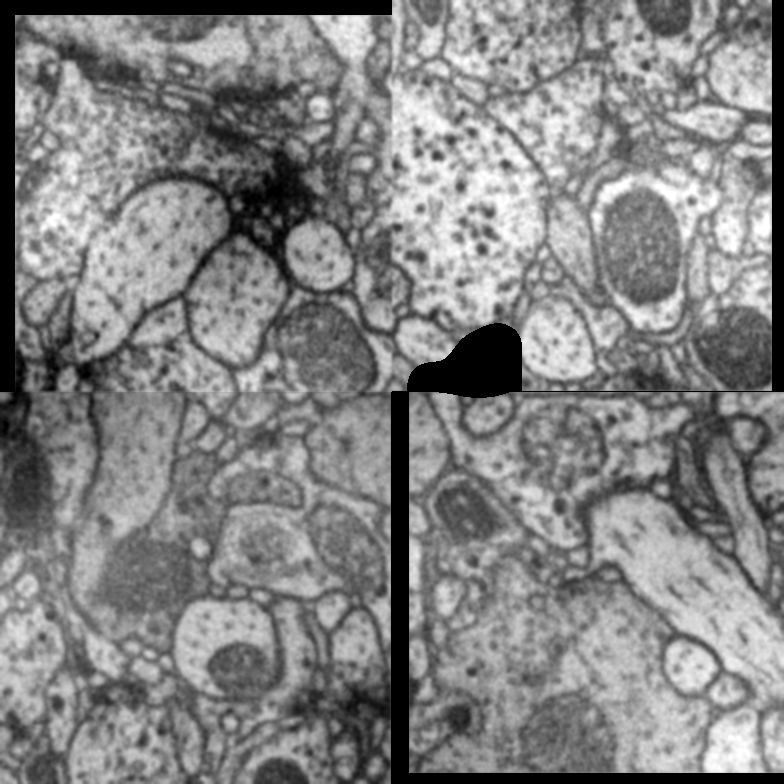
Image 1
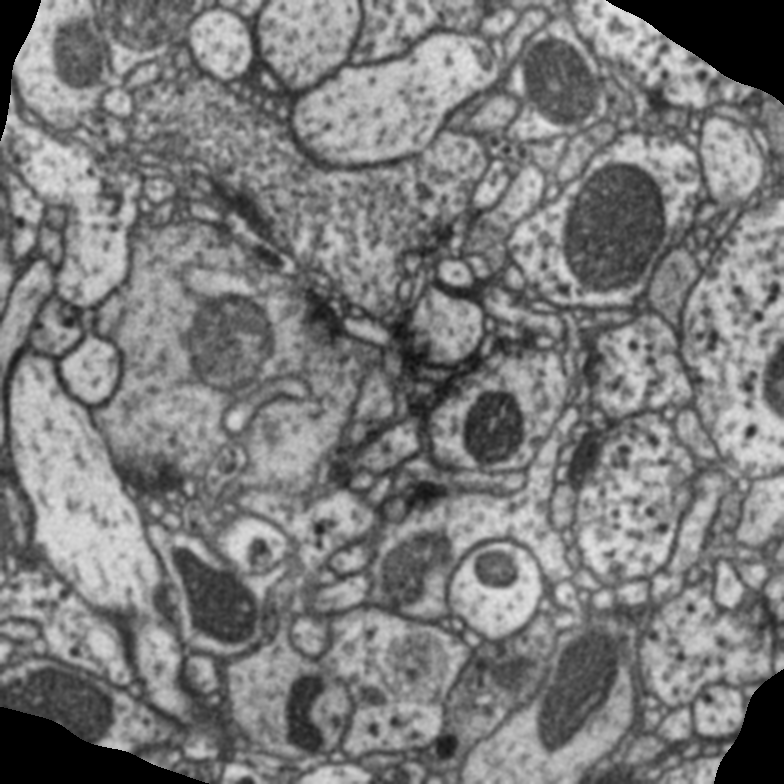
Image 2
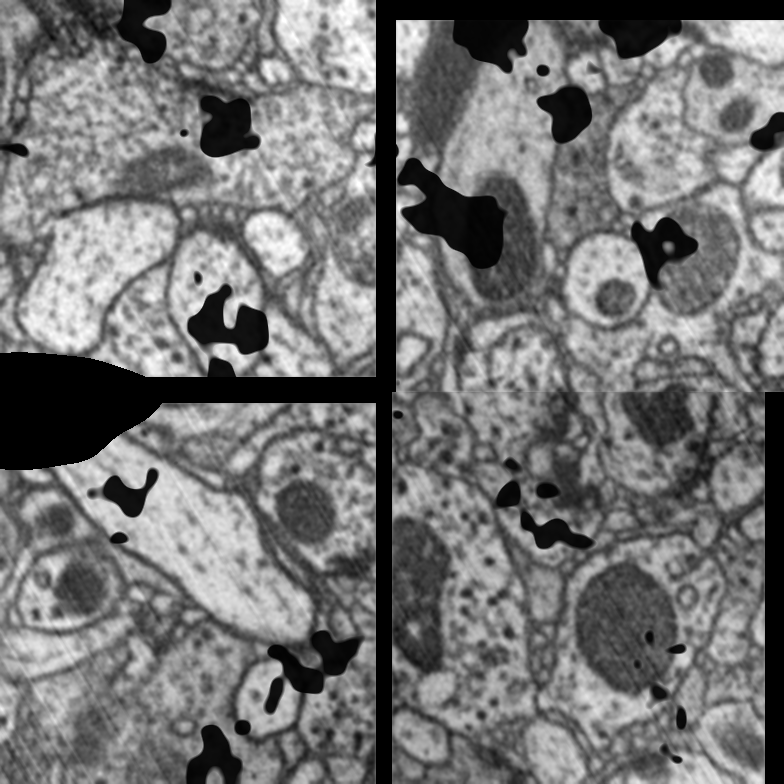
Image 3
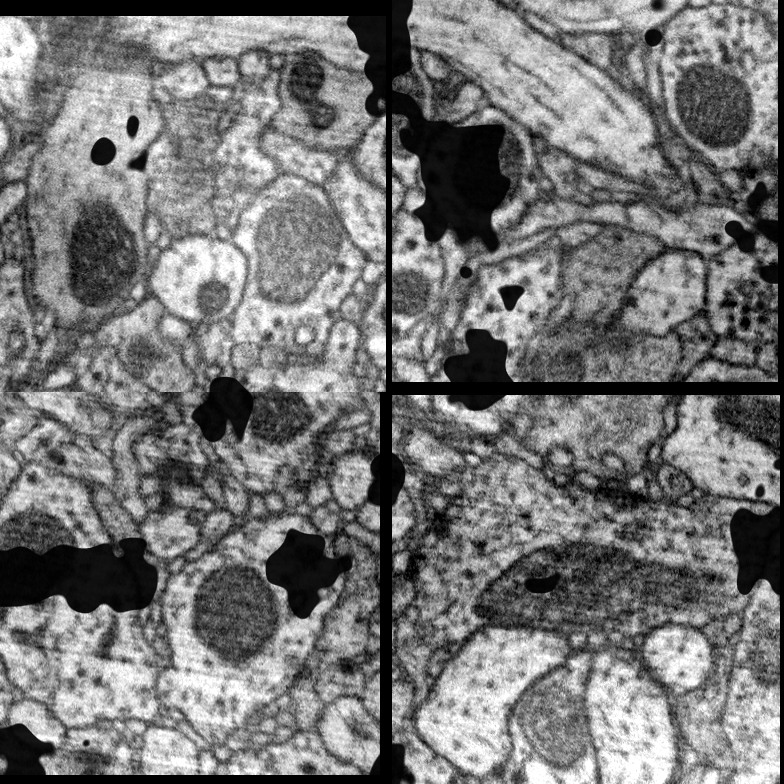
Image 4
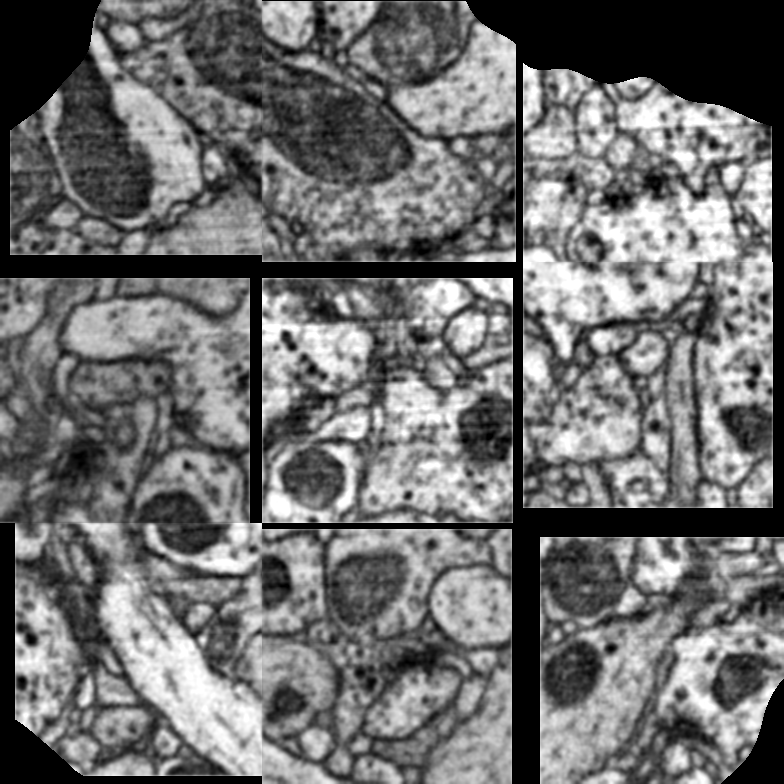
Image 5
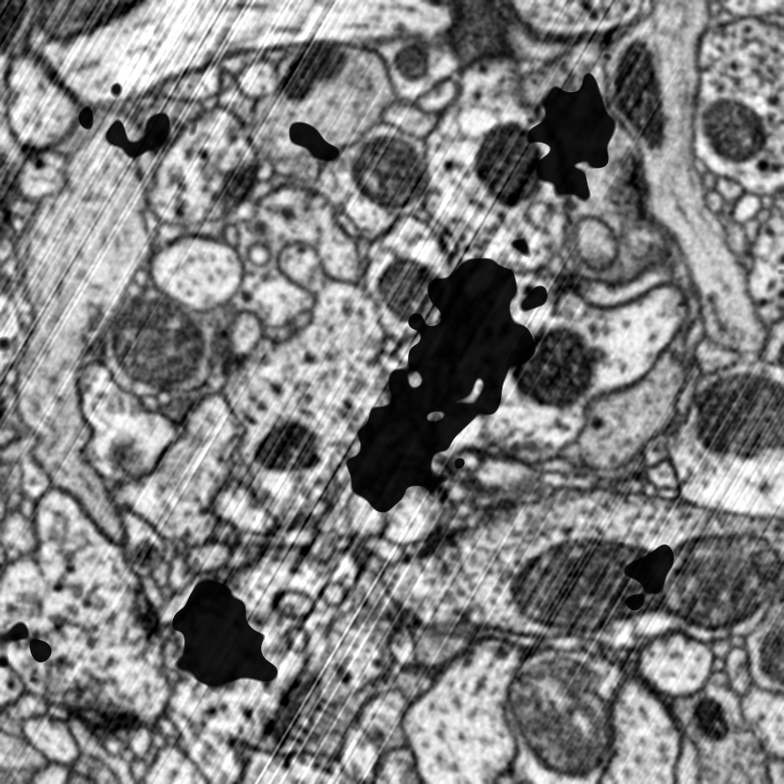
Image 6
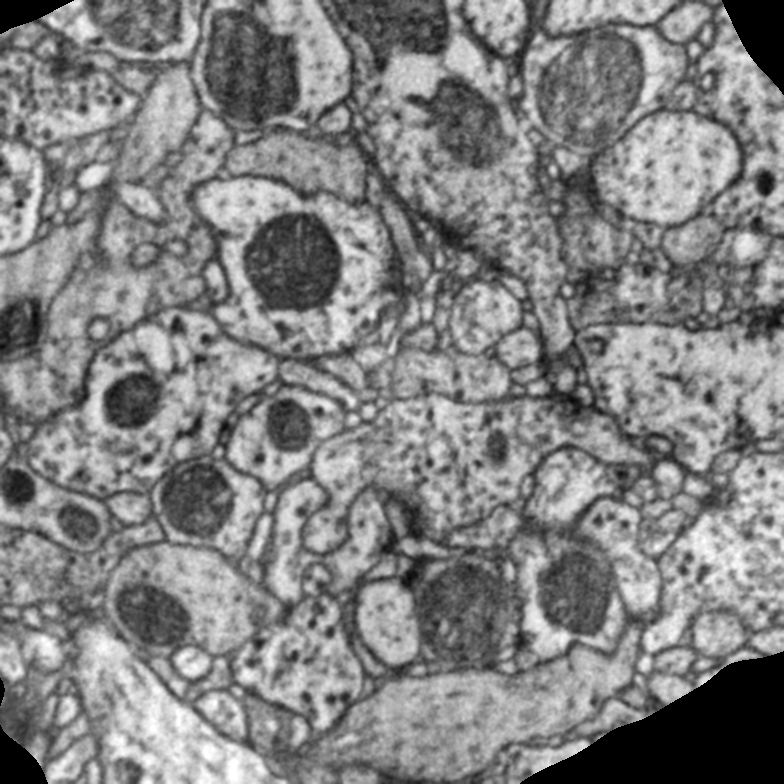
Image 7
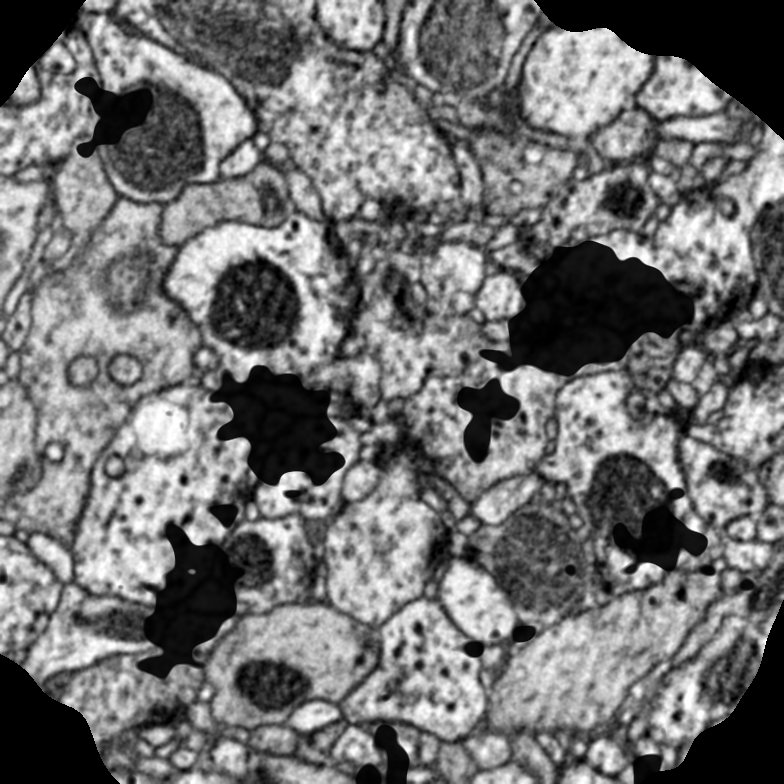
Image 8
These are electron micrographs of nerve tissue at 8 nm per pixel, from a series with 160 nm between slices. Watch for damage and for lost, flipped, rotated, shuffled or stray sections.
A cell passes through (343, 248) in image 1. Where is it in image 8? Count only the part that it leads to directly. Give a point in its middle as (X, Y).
(348, 11)

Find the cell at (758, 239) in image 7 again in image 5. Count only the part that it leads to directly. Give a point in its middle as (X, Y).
(596, 127)

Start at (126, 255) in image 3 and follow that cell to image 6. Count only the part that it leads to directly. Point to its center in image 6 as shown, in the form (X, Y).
(459, 729)

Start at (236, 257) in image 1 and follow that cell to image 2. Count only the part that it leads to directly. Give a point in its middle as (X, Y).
(307, 29)

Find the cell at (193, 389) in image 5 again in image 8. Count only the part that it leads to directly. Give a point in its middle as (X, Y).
(272, 302)

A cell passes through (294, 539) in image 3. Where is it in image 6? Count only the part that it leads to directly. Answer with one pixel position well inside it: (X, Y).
(769, 101)

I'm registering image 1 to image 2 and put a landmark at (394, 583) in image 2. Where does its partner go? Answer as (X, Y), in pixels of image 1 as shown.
(310, 610)

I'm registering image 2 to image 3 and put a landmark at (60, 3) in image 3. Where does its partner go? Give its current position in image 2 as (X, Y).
(330, 344)

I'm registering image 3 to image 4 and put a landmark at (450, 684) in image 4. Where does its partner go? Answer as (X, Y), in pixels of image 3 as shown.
(47, 273)

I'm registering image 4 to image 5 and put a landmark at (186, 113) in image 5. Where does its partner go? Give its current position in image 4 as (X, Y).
(716, 508)

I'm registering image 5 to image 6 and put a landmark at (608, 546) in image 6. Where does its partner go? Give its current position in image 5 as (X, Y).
(286, 146)

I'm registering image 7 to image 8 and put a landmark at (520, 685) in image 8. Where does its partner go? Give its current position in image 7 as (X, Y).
(403, 712)

